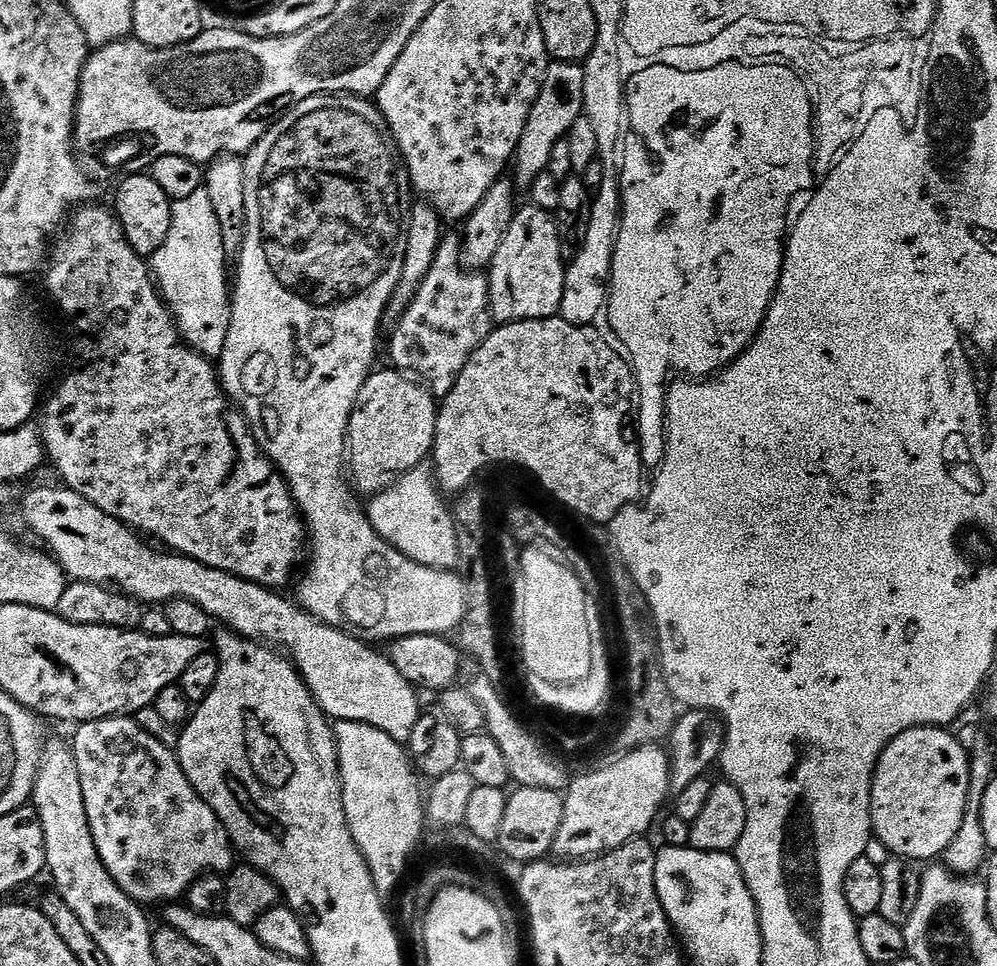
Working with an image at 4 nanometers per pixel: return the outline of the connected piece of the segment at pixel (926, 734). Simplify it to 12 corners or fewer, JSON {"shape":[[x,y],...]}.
{"shape":[[906,730],[872,774],[872,831],[932,862],[962,826],[969,749]]}

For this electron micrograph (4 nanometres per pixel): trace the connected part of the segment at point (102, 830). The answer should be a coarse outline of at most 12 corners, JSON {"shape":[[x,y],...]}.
{"shape":[[135,719],[70,740],[100,861],[141,906],[228,874],[179,755]]}

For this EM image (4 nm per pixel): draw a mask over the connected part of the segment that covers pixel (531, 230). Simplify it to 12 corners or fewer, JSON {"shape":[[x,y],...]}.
{"shape":[[517,207],[488,277],[497,325],[557,315],[553,213]]}

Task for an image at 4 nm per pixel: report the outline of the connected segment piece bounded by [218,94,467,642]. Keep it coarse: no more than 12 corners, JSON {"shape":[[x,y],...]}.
{"shape":[[371,99],[243,157],[218,358],[310,541],[295,599],[455,633],[465,581],[374,530],[348,423],[414,189]]}

